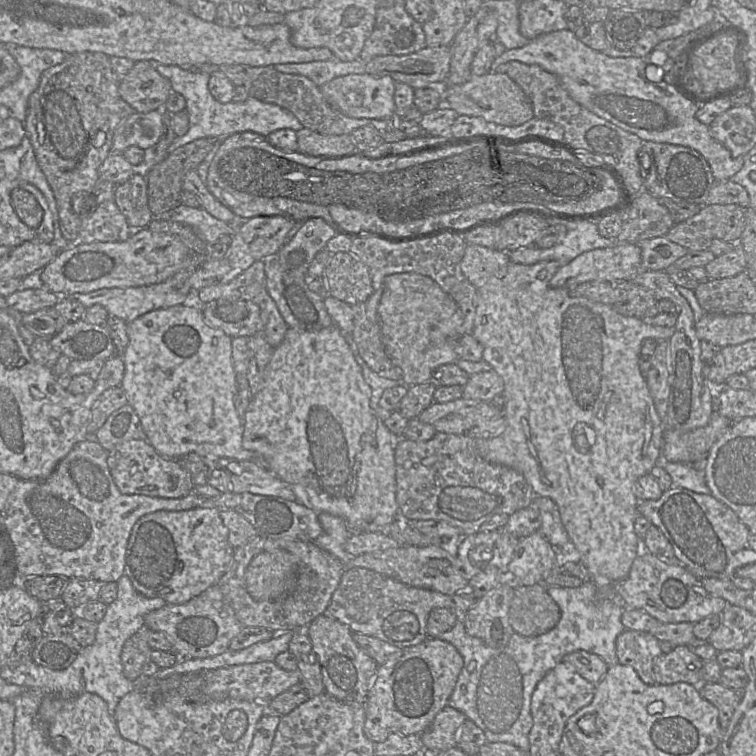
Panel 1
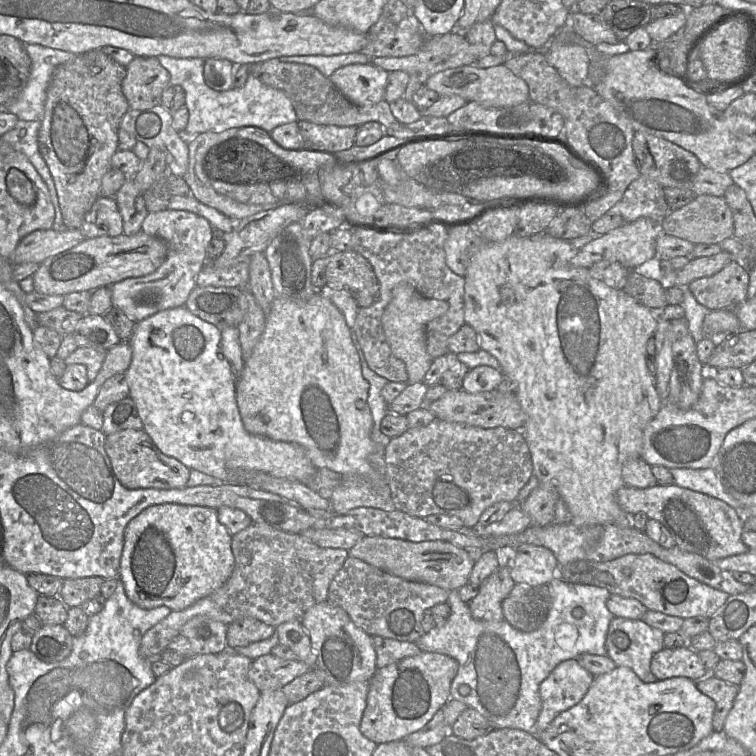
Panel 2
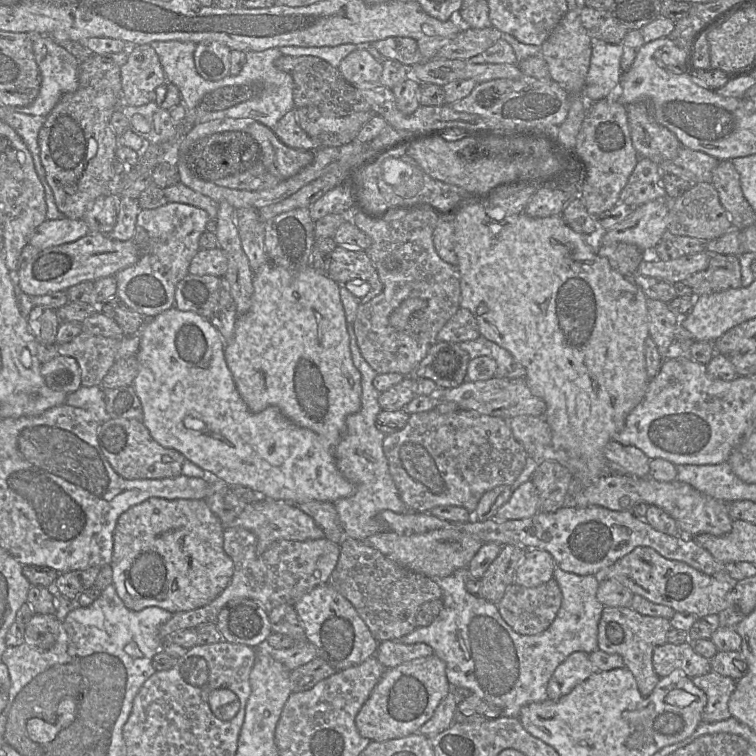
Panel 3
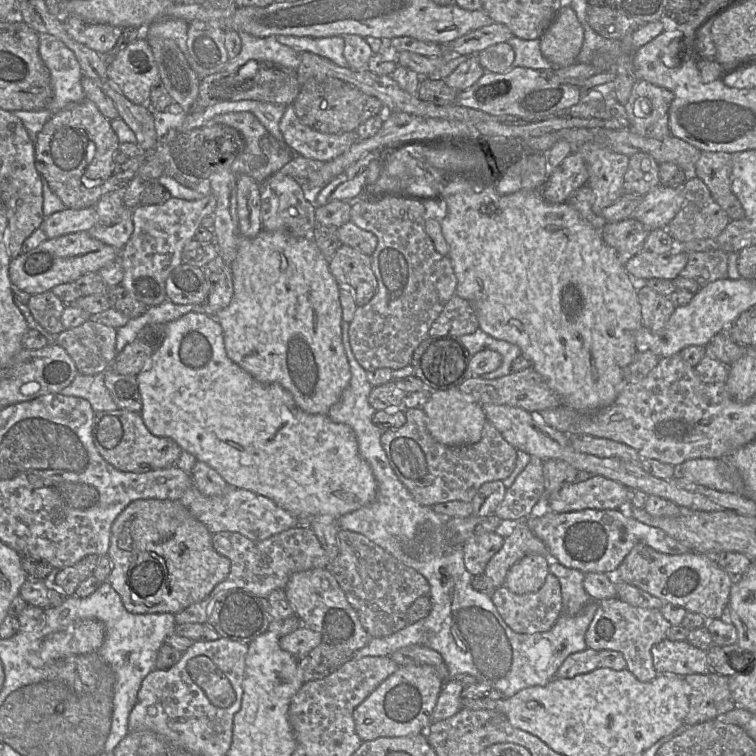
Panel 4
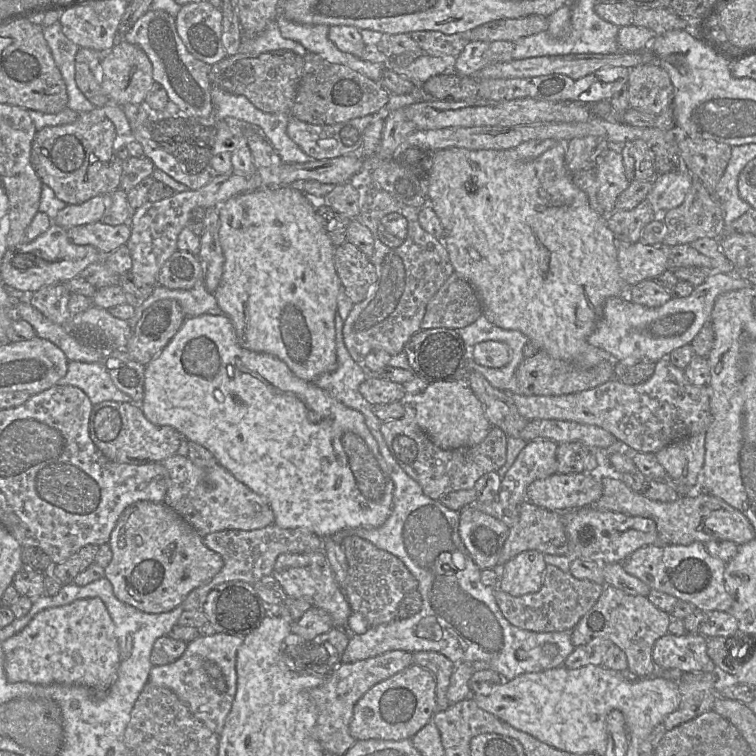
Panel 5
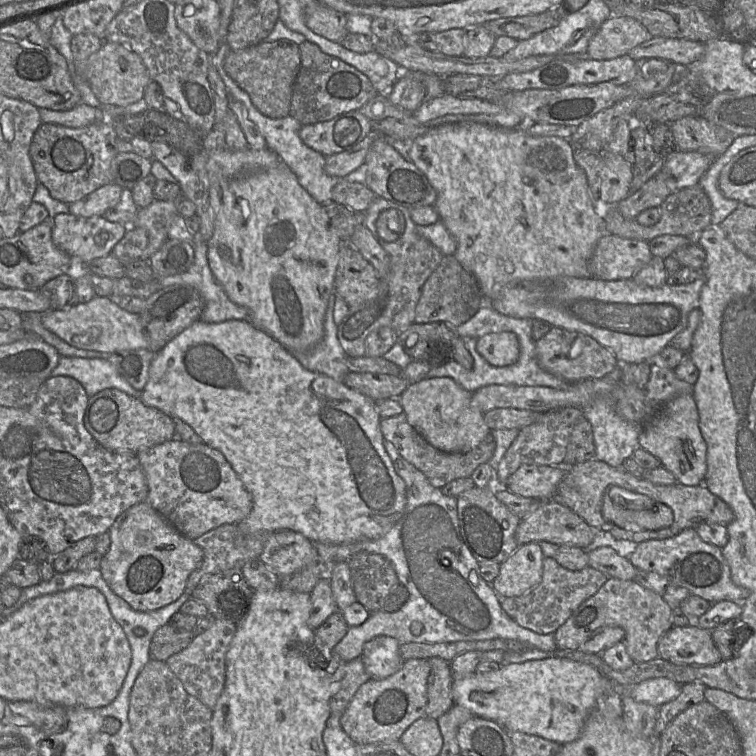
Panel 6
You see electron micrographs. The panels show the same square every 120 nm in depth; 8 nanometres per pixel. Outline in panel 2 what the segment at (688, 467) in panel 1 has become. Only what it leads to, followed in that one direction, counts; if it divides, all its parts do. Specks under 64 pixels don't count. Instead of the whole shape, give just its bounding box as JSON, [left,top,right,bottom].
[670,467,740,512]

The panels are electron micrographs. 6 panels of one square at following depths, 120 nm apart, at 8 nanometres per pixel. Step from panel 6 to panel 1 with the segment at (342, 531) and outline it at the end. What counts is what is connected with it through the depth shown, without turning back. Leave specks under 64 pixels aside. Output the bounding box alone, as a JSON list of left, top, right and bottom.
[120,301,266,467]

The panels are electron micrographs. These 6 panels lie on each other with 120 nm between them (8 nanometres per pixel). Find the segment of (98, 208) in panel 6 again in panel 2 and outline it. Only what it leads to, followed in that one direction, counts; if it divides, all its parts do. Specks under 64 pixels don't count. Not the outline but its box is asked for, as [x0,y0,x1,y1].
[9,229,84,266]

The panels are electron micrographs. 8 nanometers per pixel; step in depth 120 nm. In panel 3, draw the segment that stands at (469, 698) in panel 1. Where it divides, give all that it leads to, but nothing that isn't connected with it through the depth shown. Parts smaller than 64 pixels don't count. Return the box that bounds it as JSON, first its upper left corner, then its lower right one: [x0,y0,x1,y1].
[398,566,605,718]

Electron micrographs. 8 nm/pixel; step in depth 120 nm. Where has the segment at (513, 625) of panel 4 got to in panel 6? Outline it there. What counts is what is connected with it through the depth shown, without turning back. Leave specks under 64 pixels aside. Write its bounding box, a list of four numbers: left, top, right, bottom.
[500,557,608,634]

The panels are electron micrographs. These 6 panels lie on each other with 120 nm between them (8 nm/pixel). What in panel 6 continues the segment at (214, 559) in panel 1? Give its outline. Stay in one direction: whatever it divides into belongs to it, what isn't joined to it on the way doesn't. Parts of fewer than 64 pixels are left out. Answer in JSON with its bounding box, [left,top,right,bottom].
[99,502,203,612]

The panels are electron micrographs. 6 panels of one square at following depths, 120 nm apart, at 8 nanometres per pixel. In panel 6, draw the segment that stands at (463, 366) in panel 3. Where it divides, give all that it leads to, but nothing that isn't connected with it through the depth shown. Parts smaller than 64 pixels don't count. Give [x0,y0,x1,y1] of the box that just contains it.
[398,322,456,367]

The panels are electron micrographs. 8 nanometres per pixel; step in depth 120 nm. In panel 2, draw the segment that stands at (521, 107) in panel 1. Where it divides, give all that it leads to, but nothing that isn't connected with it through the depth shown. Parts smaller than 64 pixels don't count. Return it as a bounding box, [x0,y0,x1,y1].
[425,64,530,108]

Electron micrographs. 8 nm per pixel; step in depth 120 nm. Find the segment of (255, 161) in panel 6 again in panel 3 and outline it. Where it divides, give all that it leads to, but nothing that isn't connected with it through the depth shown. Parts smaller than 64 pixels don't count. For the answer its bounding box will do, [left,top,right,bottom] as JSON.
[224,261,362,449]

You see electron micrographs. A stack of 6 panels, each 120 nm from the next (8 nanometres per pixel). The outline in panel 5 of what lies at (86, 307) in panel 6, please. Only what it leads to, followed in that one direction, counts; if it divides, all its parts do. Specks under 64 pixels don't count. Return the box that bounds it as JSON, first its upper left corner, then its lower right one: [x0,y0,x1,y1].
[64,305,133,350]

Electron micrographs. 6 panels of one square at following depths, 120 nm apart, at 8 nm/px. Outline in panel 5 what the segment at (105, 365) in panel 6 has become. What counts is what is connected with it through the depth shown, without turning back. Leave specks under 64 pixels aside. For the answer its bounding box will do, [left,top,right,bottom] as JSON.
[58,361,133,405]

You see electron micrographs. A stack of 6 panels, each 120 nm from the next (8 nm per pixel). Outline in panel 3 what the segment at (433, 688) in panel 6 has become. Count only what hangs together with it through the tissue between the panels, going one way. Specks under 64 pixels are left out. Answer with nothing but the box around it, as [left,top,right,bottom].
[375,640,434,669]

